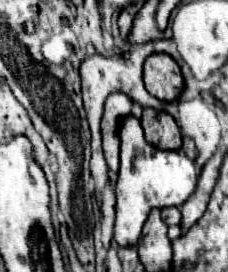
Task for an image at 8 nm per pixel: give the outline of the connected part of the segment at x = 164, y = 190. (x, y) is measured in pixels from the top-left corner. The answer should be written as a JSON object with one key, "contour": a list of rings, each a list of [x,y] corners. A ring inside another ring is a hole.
{"contour":[[[128,116],[120,130],[120,174],[116,182],[116,205],[113,238],[120,246],[134,246],[140,238],[142,226],[152,208],[166,208],[166,206],[180,206],[184,204],[190,194],[196,190],[198,174],[194,162],[176,152],[160,152],[150,146],[140,130],[140,120]]]}

